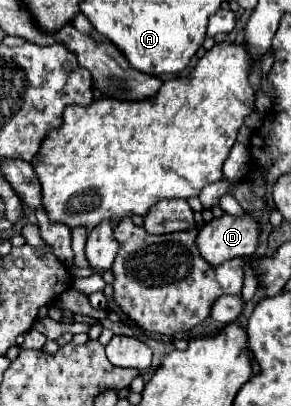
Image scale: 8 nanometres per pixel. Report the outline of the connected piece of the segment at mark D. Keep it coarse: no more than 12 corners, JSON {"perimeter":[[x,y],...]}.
{"perimeter":[[224,214],[198,230],[210,266],[252,256],[260,224]]}

